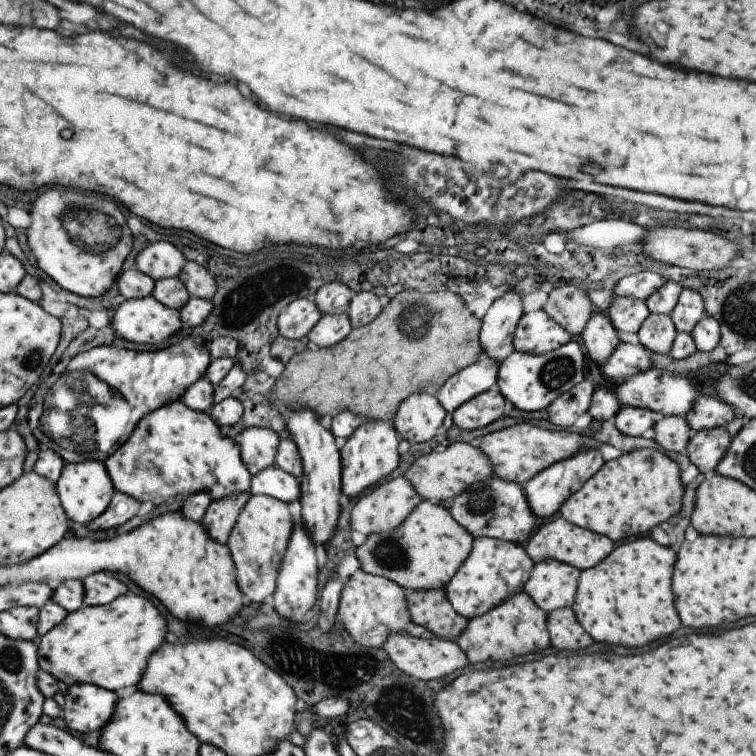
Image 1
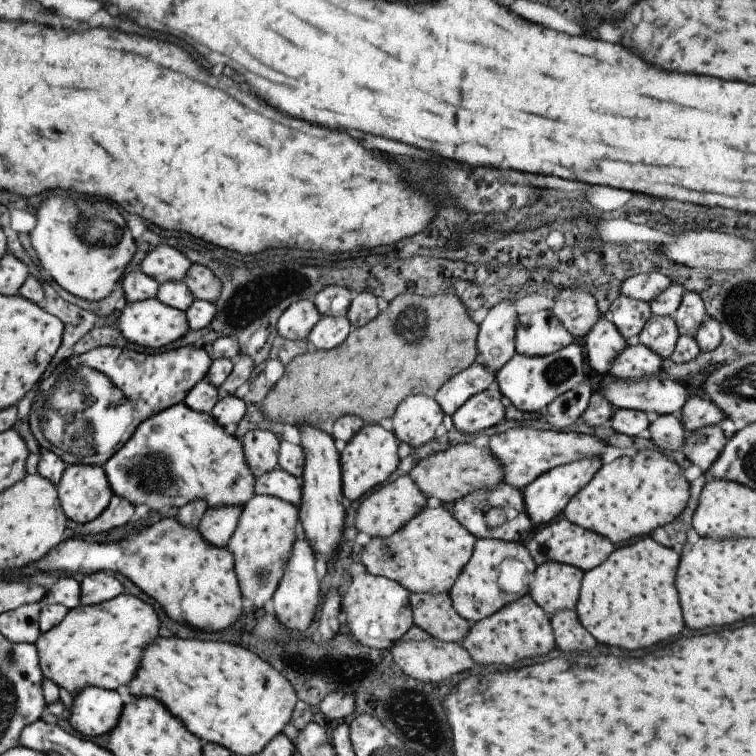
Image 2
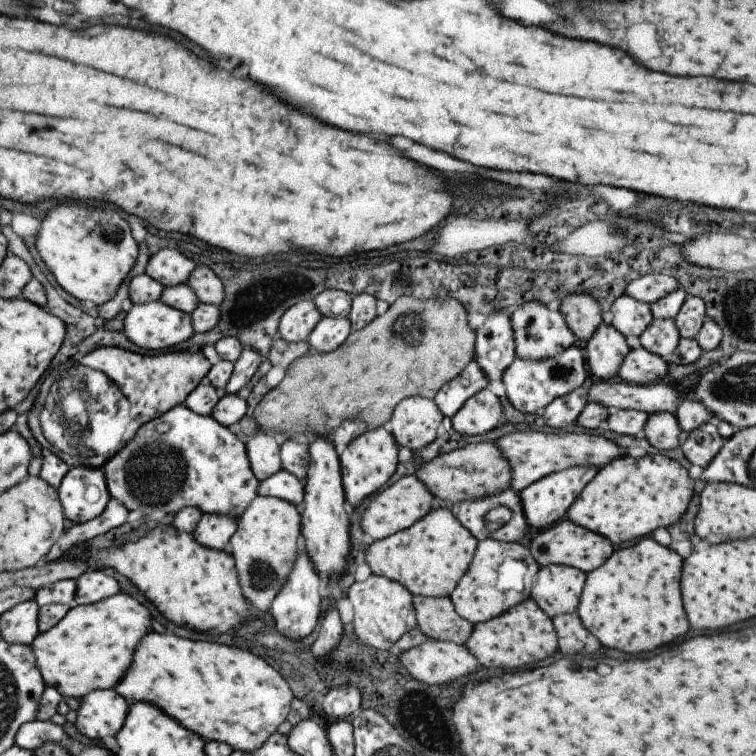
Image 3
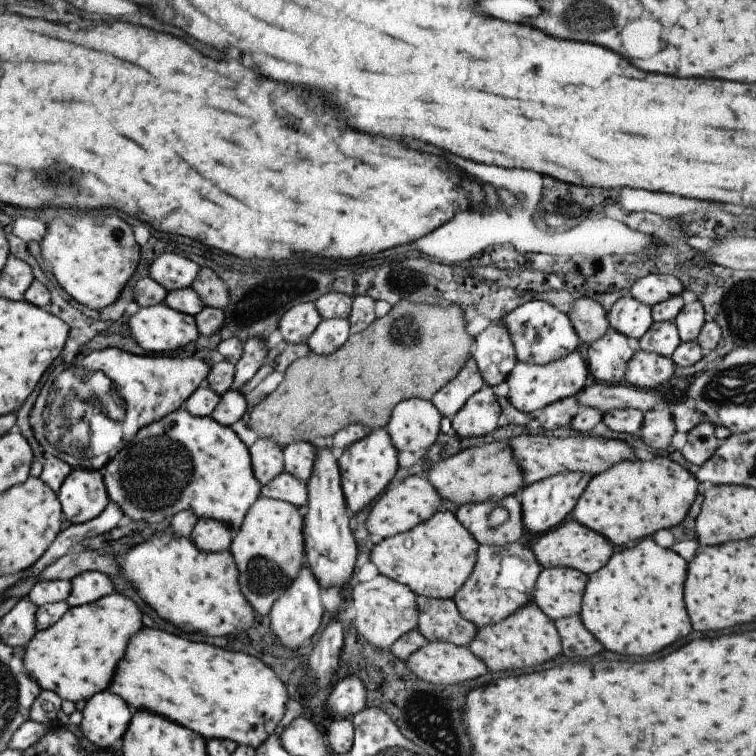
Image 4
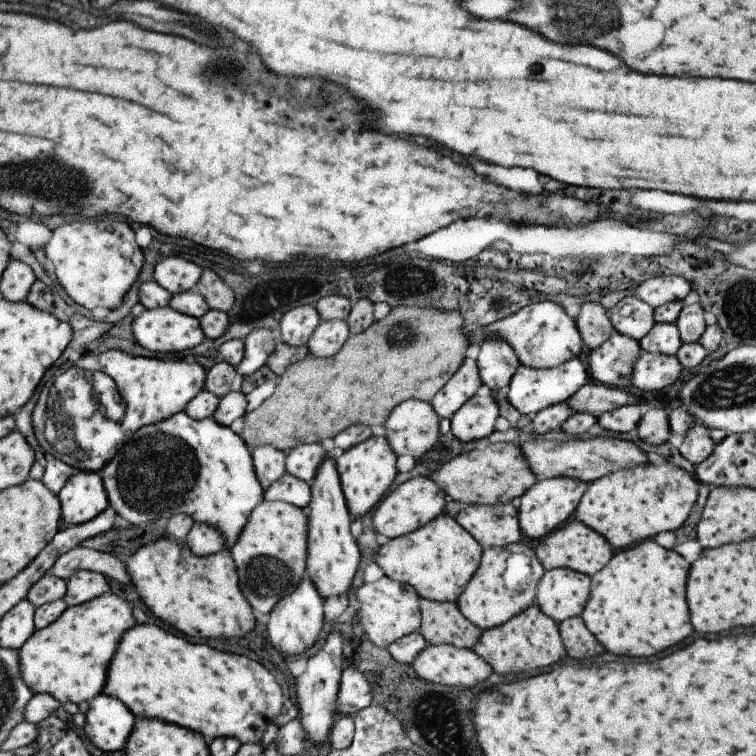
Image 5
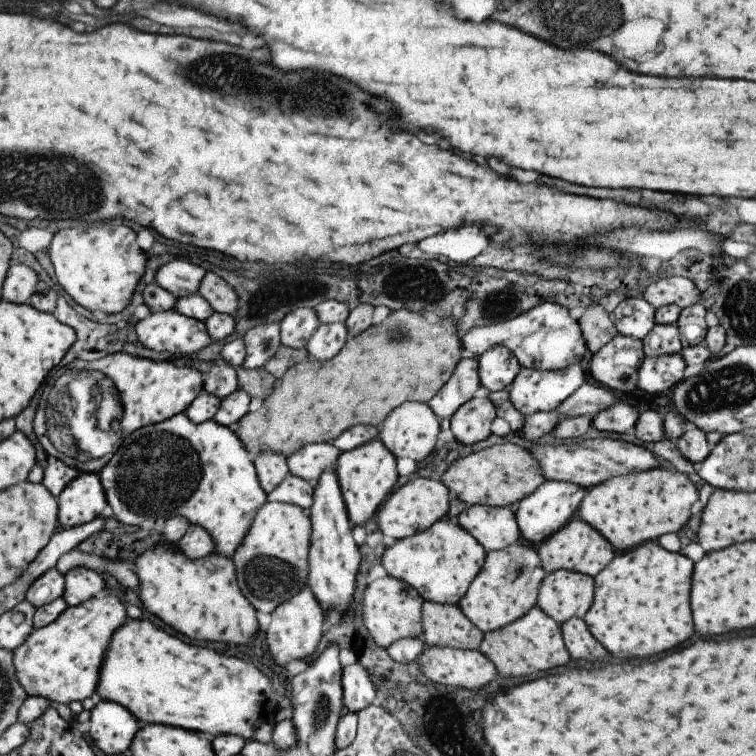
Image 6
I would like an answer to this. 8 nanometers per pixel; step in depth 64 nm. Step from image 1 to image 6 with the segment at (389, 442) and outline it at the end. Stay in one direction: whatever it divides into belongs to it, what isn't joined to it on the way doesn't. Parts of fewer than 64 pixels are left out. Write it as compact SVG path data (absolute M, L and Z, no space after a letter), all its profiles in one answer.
M378 439L369 440L355 449L339 454L334 470L351 526L361 526L367 522L389 496L391 487L397 481L396 459Z

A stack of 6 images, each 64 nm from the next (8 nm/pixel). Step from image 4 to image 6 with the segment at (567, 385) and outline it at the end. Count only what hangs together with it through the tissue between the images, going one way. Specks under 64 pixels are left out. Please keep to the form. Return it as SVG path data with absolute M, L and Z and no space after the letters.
M579 363L553 371L530 370L520 367L513 381L509 384L507 396L513 408L527 418L537 412L550 412L556 409L567 396L582 386L586 379L585 372Z

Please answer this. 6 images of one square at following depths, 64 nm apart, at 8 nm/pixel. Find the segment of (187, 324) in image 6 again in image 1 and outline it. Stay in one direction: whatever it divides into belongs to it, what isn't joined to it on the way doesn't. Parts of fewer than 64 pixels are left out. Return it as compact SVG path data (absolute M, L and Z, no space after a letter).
M151 296L124 300L111 311L111 330L119 338L157 347L183 326L179 311L166 308Z

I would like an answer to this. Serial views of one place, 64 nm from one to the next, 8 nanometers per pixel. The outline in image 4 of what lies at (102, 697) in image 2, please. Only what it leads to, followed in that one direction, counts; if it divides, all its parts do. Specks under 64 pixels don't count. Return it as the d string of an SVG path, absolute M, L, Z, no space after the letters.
M107 690L96 693L85 702L77 731L91 745L110 750L111 745L124 736L133 711L121 698Z

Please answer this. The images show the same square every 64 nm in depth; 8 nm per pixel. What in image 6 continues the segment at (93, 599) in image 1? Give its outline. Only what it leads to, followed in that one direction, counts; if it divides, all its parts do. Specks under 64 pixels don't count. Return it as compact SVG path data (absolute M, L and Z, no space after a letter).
M71 568L65 575L62 598L73 607L104 593L104 581L98 572L89 568Z

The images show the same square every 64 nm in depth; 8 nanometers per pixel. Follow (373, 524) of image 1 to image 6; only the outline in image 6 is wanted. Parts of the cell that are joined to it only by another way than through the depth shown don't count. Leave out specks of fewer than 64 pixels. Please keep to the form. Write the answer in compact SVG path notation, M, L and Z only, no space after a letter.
M426 477L409 480L391 493L389 498L385 498L385 501L379 506L379 509L375 512L377 528L382 535L396 541L412 536L415 532L421 532L437 520L446 517L450 502L447 498L448 494L445 484L441 484L438 480Z

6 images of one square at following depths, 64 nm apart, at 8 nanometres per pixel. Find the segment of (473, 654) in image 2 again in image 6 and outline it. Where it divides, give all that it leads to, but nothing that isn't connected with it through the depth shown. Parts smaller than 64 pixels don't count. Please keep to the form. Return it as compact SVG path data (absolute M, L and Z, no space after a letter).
M533 606L529 612L519 616L517 620L483 633L483 639L477 648L495 668L498 677L529 676L535 672L545 672L555 666L567 664L569 656L561 638L559 625L549 616L545 616L537 607Z

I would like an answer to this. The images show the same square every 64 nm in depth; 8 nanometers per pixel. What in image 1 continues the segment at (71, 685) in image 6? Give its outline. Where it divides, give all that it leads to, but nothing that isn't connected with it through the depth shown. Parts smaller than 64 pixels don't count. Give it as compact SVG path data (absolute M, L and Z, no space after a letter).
M127 592L105 605L83 606L39 638L38 666L53 679L71 684L91 684L109 692L139 682L151 652L165 640L165 622L155 604Z

